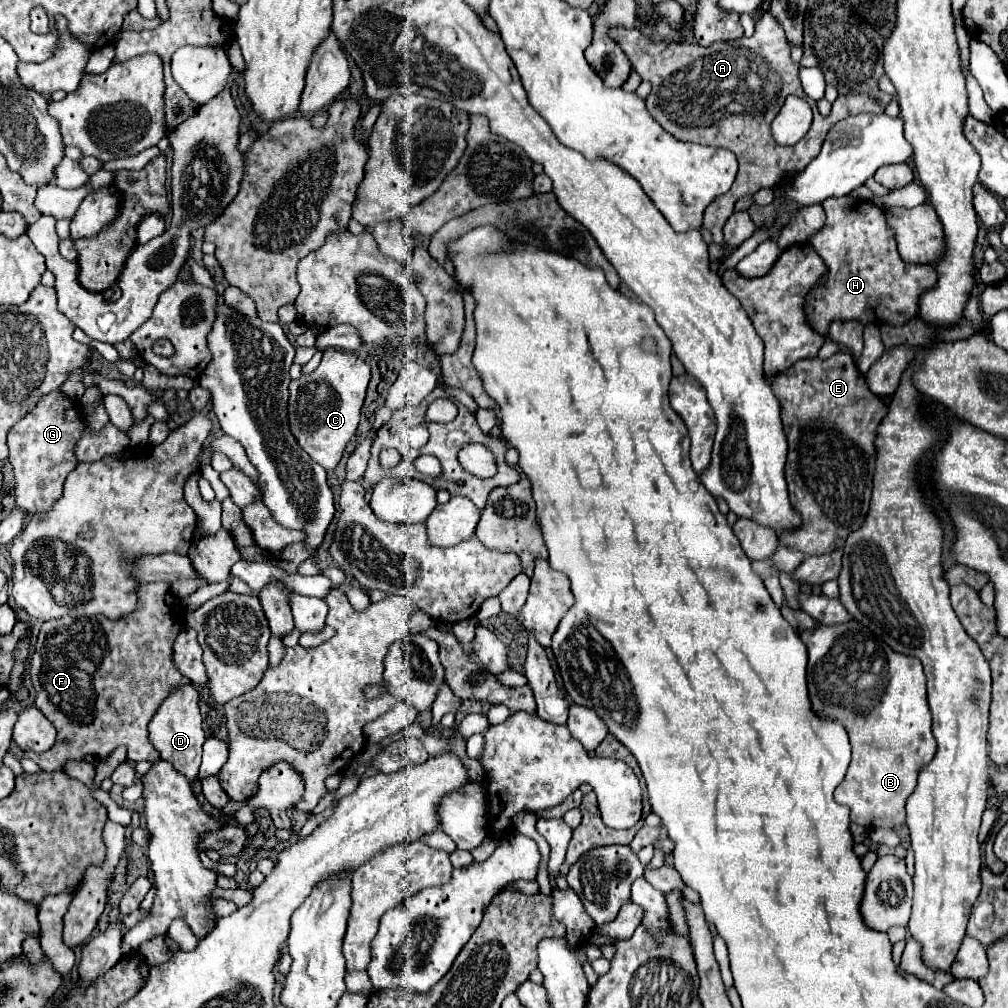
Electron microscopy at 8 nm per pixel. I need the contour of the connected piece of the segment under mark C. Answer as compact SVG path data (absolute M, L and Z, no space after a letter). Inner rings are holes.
M327 348L323 352L321 364L311 374L305 374L297 380L291 380L291 384L289 384L289 430L297 438L299 446L325 470L333 470L339 464L347 442L357 432L357 424L361 418L361 408L363 408L369 378L371 378L371 368L363 358L355 356L353 352Z

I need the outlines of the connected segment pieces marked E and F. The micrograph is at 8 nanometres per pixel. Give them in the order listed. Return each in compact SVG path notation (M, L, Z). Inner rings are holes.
M837 352L827 360L797 360L797 364L793 364L789 370L773 378L771 388L781 402L781 418L789 442L789 456L785 466L789 498L793 508L803 518L803 526L795 532L785 532L781 536L781 542L785 542L785 546L789 548L801 550L807 556L829 554L837 548L843 548L847 536L861 528L869 512L877 460L875 436L881 420L887 416L887 404L879 396L869 392L865 376L857 370L855 360L849 352Z
M165 582L143 584L139 598L139 608L117 622L103 616L83 620L55 618L43 622L35 652L31 656L29 678L35 688L35 704L47 716L47 720L55 724L57 740L51 750L43 754L25 752L25 756L35 760L45 772L61 772L69 760L79 762L85 758L85 754L103 758L117 746L127 746L127 758L133 762L155 762L159 758L157 750L149 742L147 724L161 702L173 692L173 688L185 682L185 676L179 674L171 660L171 646L185 624L185 610Z

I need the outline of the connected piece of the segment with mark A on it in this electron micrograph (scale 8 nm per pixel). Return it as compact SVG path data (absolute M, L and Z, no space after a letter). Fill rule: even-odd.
M769 2L763 6L765 12L757 26L755 26L755 34L753 38L737 38L737 40L725 40L725 42L715 42L711 46L699 46L699 44L649 44L649 40L645 40L645 36L641 36L641 32L637 32L635 28L609 28L609 36L625 50L633 70L643 78L649 80L653 90L647 96L647 110L651 112L651 116L677 140L681 142L695 142L695 144L703 144L703 146L719 146L719 148L727 148L737 156L739 162L739 172L737 178L731 186L729 192L721 194L717 200L713 200L713 204L709 204L709 208L705 210L705 228L713 234L713 240L717 244L723 246L723 226L727 222L727 218L733 214L733 204L747 196L747 194L755 194L761 188L773 188L777 184L783 184L783 180L787 180L787 176L797 176L799 172L805 170L805 166L819 154L821 150L821 142L825 140L829 128L845 116L851 114L859 114L859 112L873 112L873 114L881 114L885 110L885 106L879 100L873 100L871 96L865 94L839 94L832 104L832 110L829 116L821 116L817 112L815 100L811 100L803 88L801 88L801 80L799 80L799 62L791 60L791 52L789 52L789 42L785 40L785 32L781 28L781 24L777 24L775 16L769 14ZM793 94L799 98L805 98L809 102L809 106L813 108L813 124L809 128L809 132L805 134L805 138L793 146L779 146L773 140L771 134L771 122L777 116L779 108L783 106L783 100Z

